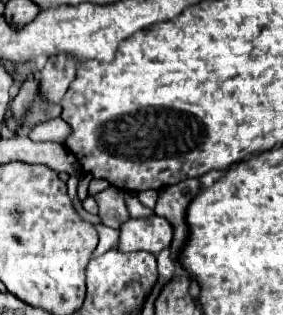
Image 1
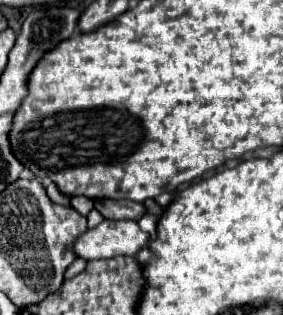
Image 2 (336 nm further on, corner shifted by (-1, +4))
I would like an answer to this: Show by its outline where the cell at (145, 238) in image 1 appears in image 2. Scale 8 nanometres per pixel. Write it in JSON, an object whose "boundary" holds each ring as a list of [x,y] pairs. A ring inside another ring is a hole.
{"boundary":[[[105,219],[93,229],[87,229],[83,237],[75,241],[77,257],[87,261],[91,259],[109,259],[119,255],[137,255],[147,247],[151,235],[141,231],[137,221],[111,221]]]}

